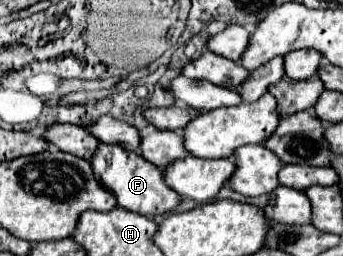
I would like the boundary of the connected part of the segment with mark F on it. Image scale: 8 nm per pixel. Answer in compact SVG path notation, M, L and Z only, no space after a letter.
M100 144L98 152L90 162L96 176L100 176L102 186L116 196L118 206L130 212L136 212L142 216L158 216L158 214L174 212L176 206L182 202L182 196L164 182L164 170L142 160L142 156L136 152L124 150L122 146L116 146L116 144Z

